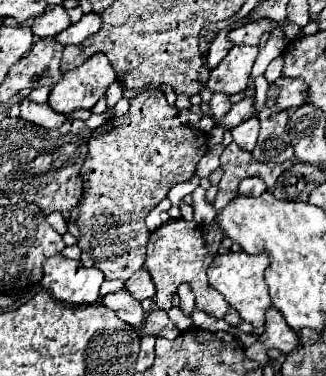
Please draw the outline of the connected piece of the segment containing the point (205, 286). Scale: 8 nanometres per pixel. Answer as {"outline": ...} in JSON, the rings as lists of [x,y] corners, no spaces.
{"outline":[[[167,219],[159,229],[155,229],[149,235],[149,243],[147,243],[147,261],[145,261],[145,269],[151,273],[151,279],[157,287],[157,295],[155,295],[155,305],[163,311],[169,311],[171,305],[171,295],[177,291],[179,283],[189,283],[193,293],[195,293],[195,305],[197,309],[201,309],[203,313],[215,317],[215,319],[224,319],[230,306],[224,297],[209,285],[207,281],[207,267],[213,261],[213,255],[207,253],[205,245],[203,245],[203,235],[201,235],[201,227],[191,221],[183,221],[183,219]]]}

